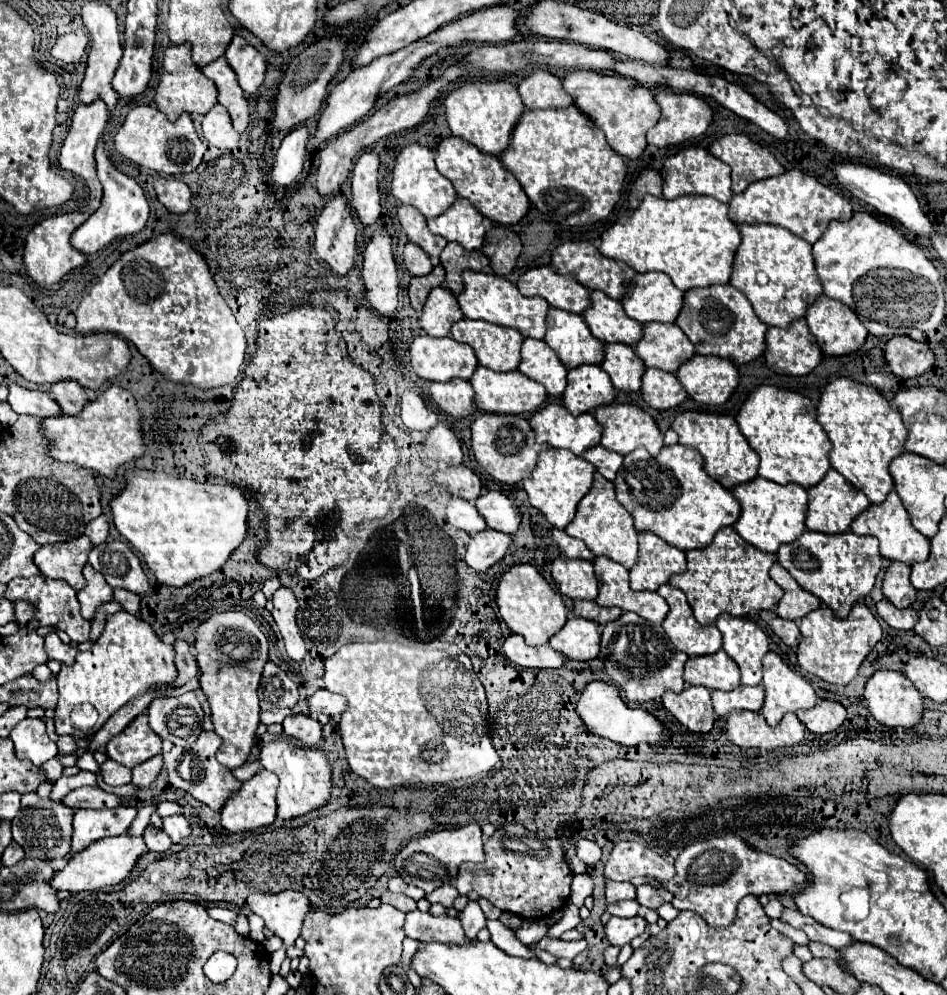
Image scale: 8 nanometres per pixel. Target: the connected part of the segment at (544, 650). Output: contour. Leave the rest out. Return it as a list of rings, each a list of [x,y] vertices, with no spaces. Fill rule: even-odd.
[[[510,635],[504,641],[504,653],[506,657],[522,667],[538,667],[538,669],[558,669],[564,665],[566,657],[558,651],[554,651],[550,645],[540,645],[540,647],[530,647],[520,635]]]

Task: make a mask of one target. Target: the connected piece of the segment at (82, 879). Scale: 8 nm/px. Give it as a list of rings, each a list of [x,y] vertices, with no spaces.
[[[118,835],[118,837],[106,837],[106,839],[98,839],[94,841],[90,847],[86,847],[84,851],[80,851],[78,855],[72,855],[66,863],[64,869],[56,871],[54,877],[50,879],[50,887],[56,891],[70,891],[70,893],[78,893],[78,891],[100,891],[108,885],[116,885],[120,881],[124,881],[132,867],[136,865],[136,859],[146,853],[146,845],[142,841],[142,837],[130,837],[130,835]]]

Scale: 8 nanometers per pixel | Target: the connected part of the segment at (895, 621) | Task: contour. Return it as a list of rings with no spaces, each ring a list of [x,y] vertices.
[[[882,599],[880,603],[876,603],[876,611],[878,615],[892,627],[892,629],[912,629],[918,621],[918,611],[908,607],[908,609],[898,609],[894,607],[888,599]]]

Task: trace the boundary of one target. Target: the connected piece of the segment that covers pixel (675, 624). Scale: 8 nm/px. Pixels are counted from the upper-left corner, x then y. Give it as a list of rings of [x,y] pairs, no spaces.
[[[666,583],[658,589],[658,595],[662,595],[670,605],[662,627],[678,651],[684,651],[686,655],[710,655],[722,649],[722,633],[718,627],[700,625],[680,589]]]

